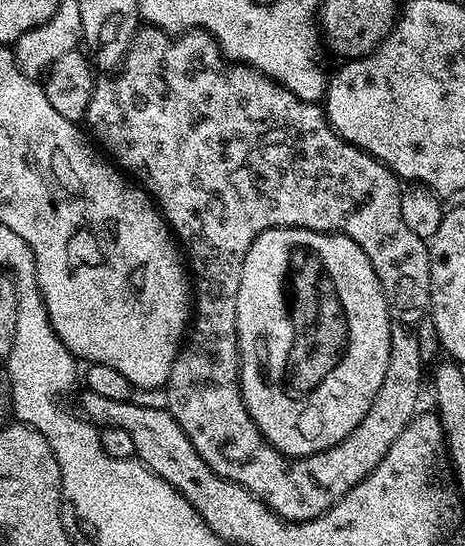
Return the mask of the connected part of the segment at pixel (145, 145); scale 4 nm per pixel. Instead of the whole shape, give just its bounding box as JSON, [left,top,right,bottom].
[85,24,431,522]

